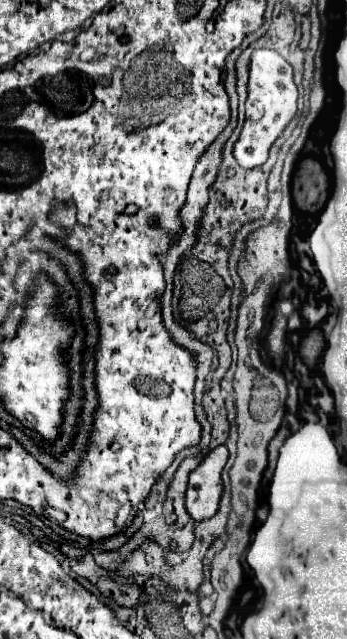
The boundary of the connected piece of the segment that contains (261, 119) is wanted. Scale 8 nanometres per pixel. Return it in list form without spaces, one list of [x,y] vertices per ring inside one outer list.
[[[254,50],[248,70],[246,122],[234,144],[234,158],[242,168],[256,168],[266,162],[272,142],[296,114],[296,100],[298,90],[292,78],[292,66],[274,50]]]

